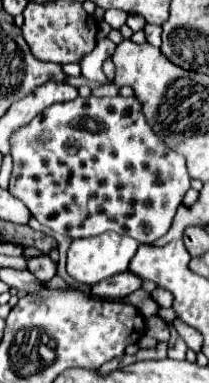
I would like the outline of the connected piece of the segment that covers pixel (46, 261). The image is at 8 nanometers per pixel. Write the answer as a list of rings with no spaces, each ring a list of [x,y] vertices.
[[[39,256],[39,258],[31,258],[27,260],[27,268],[41,280],[47,282],[55,276],[55,264],[51,262],[49,256]]]

